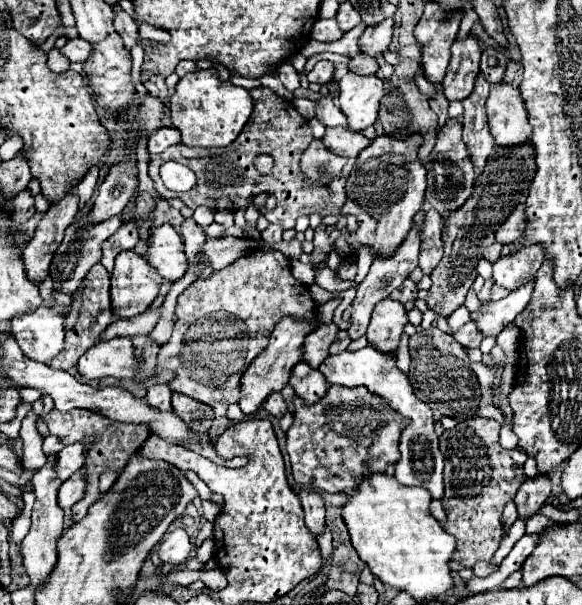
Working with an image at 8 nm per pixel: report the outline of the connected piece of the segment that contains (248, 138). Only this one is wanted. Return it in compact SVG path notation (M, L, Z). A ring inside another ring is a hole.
M258 87L250 91L254 103L254 111L242 133L236 137L236 141L228 147L218 147L218 149L202 149L200 153L194 153L198 157L184 157L182 149L188 149L184 145L174 147L174 153L180 153L178 163L184 163L186 167L190 167L196 173L196 185L192 187L192 191L188 193L174 193L170 189L164 187L160 177L154 177L154 169L158 169L164 163L164 157L152 157L150 161L150 169L148 175L154 181L154 189L164 195L166 199L178 197L182 199L190 209L196 209L200 205L206 205L214 211L238 211L240 207L248 205L250 197L256 197L262 191L270 191L272 195L278 197L278 207L272 211L262 211L262 215L270 213L270 223L278 223L284 229L292 229L296 219L300 215L312 215L312 213L320 213L320 215L332 215L332 213L340 213L338 207L332 205L330 201L330 189L328 187L312 187L304 181L304 175L300 173L300 155L304 153L304 149L310 145L312 141L312 131L308 127L308 121L292 107L292 103L276 97L270 89L266 87ZM266 153L274 159L274 171L270 175L262 175L254 169L254 159Z

